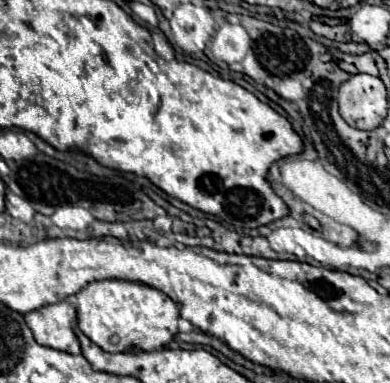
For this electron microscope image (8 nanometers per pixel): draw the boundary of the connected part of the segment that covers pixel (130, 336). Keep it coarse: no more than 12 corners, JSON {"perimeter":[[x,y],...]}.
{"perimeter":[[129,280],[77,292],[79,330],[105,352],[159,350],[169,296]]}

